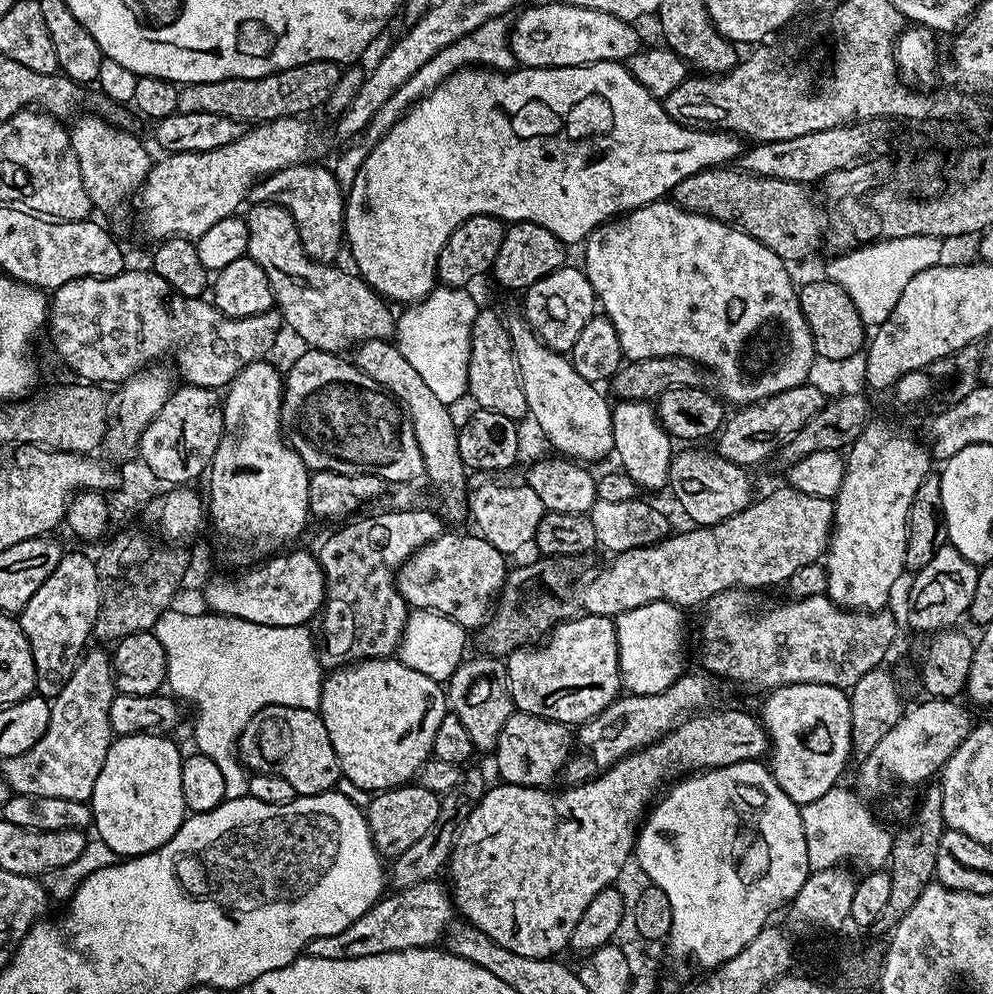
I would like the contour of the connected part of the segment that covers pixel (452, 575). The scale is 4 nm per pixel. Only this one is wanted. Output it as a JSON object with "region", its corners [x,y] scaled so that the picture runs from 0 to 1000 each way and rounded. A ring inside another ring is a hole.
{"region":[[[444,537],[432,547],[426,547],[409,566],[403,568],[397,579],[399,593],[402,594],[403,601],[407,603],[412,613],[431,612],[434,616],[442,616],[443,619],[452,620],[457,626],[461,626],[468,634],[479,631],[482,633],[492,623],[497,605],[503,601],[504,593],[508,590],[510,559],[509,556],[497,553],[493,545],[482,541],[476,543],[474,547],[463,539]]]}

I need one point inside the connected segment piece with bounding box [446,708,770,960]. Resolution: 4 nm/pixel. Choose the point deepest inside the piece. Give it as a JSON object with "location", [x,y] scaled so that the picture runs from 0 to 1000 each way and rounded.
{"location":[531,867]}

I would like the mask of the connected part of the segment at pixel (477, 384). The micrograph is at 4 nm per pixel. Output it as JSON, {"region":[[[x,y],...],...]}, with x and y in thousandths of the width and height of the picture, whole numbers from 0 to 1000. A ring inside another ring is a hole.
{"region":[[[484,313],[475,329],[475,350],[471,354],[471,392],[480,411],[488,410],[497,416],[510,416],[521,425],[532,419],[530,396],[524,387],[524,374],[520,370],[520,351],[516,349],[513,327],[504,318]]]}

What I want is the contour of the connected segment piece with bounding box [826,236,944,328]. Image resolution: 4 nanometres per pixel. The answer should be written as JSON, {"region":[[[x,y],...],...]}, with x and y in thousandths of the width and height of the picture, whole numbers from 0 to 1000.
{"region":[[[912,238],[887,240],[876,247],[867,246],[840,261],[834,268],[833,279],[846,289],[861,308],[872,328],[883,330],[894,322],[908,292],[921,276],[948,265],[950,242],[943,238]]]}

